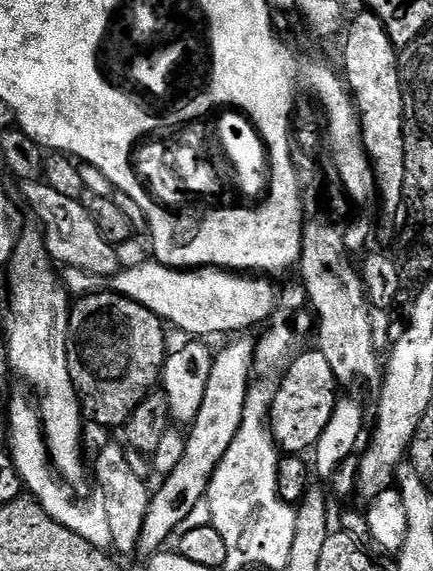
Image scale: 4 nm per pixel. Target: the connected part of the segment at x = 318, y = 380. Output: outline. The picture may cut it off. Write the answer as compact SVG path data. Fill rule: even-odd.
M310 348L303 351L297 359L295 358L288 363L289 371L282 376L281 383L279 381L276 383L273 403L269 409L269 430L273 433L273 440L277 443L278 451L289 456L301 456L306 453L304 450L312 451L316 447L319 436L323 436L323 428L331 424L331 416L339 401L337 377L335 372L331 372L331 364L323 357L321 350Z

